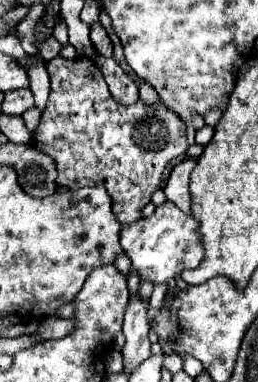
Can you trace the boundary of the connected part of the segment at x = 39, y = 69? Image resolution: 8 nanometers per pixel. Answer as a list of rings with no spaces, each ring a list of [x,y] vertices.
[[[41,56],[33,60],[33,64],[27,68],[27,74],[29,74],[29,90],[35,96],[35,106],[43,110],[49,96],[49,76],[47,76],[45,62]]]

